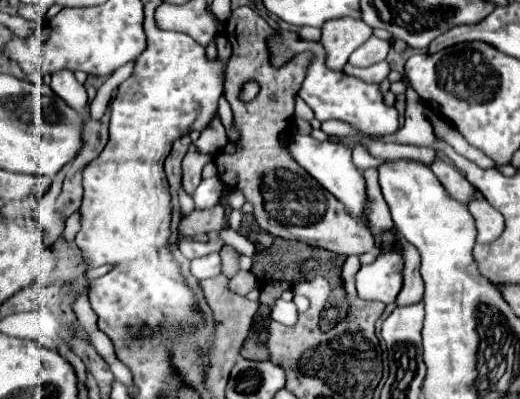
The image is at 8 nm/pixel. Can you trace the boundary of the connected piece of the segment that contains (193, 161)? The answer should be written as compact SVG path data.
M194 143L190 145L190 149L188 149L188 153L184 155L184 161L182 161L182 185L184 185L186 193L192 193L198 187L200 171L210 161L212 161L212 155L200 153Z

